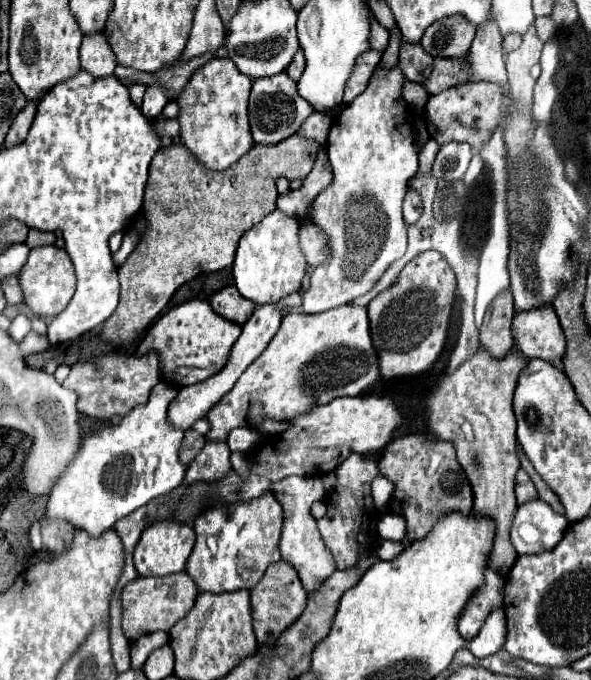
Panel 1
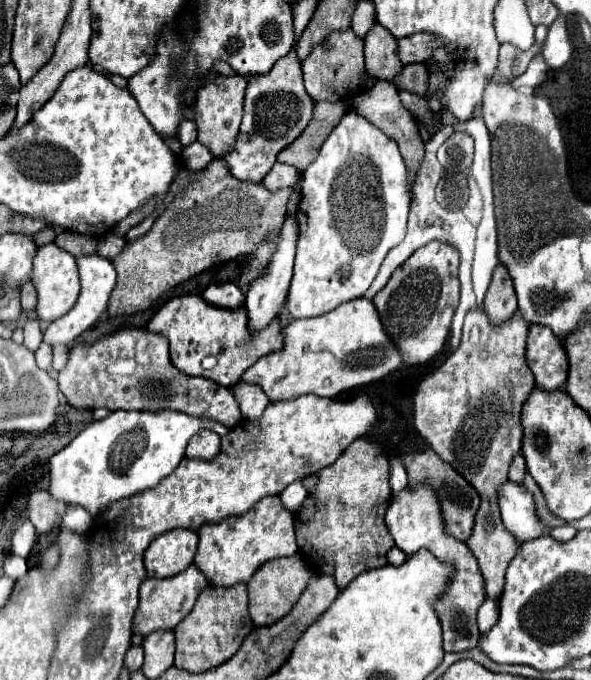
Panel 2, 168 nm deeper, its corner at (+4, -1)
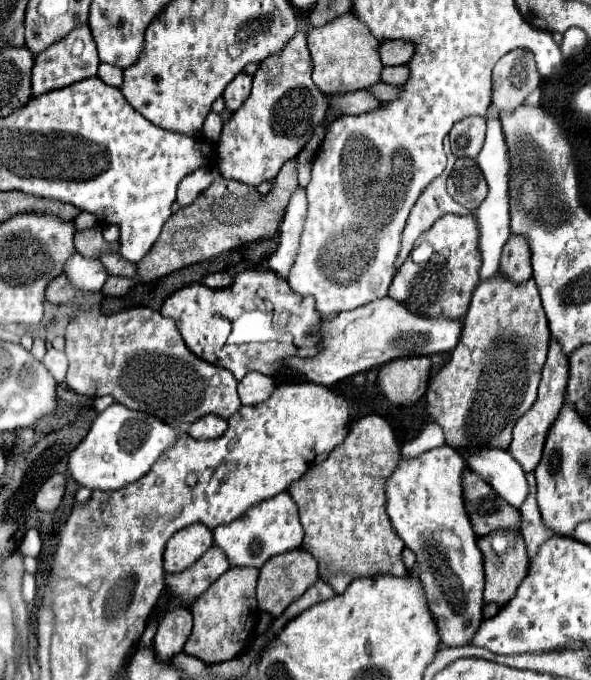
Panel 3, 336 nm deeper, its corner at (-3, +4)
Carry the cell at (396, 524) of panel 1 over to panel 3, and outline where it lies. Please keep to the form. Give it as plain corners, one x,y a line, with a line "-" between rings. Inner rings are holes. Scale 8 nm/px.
441,445
413,459
401,459
385,481
387,515
393,531
417,557
415,575
423,585
441,643
447,647
467,645
483,619
483,555
465,511
463,471
465,459
451,445

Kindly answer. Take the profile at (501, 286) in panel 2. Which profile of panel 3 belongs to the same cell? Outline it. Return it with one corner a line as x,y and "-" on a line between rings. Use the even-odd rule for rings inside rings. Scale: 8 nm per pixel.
511,233
501,255
501,275
509,277
515,283
527,281
533,273
531,269
531,249
529,241
523,235

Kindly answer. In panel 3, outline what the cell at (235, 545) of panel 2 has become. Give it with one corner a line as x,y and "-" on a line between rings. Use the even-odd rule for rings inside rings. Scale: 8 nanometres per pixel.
287,491
261,501
259,505
249,507
239,519
219,525
213,529
215,545
221,547
233,567
263,567
267,559
287,553
301,547
303,541
303,527
299,523
299,513
295,501
289,497

